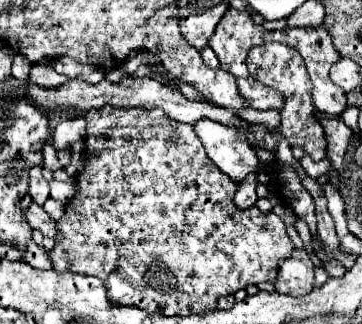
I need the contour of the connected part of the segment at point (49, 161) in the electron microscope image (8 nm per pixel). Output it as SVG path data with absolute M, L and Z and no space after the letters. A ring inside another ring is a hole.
M46 143L46 145L44 145L42 155L44 155L44 167L48 167L48 169L52 169L52 171L58 171L58 169L64 167L62 161L58 159L58 153L56 153L56 149L54 149L52 143Z

